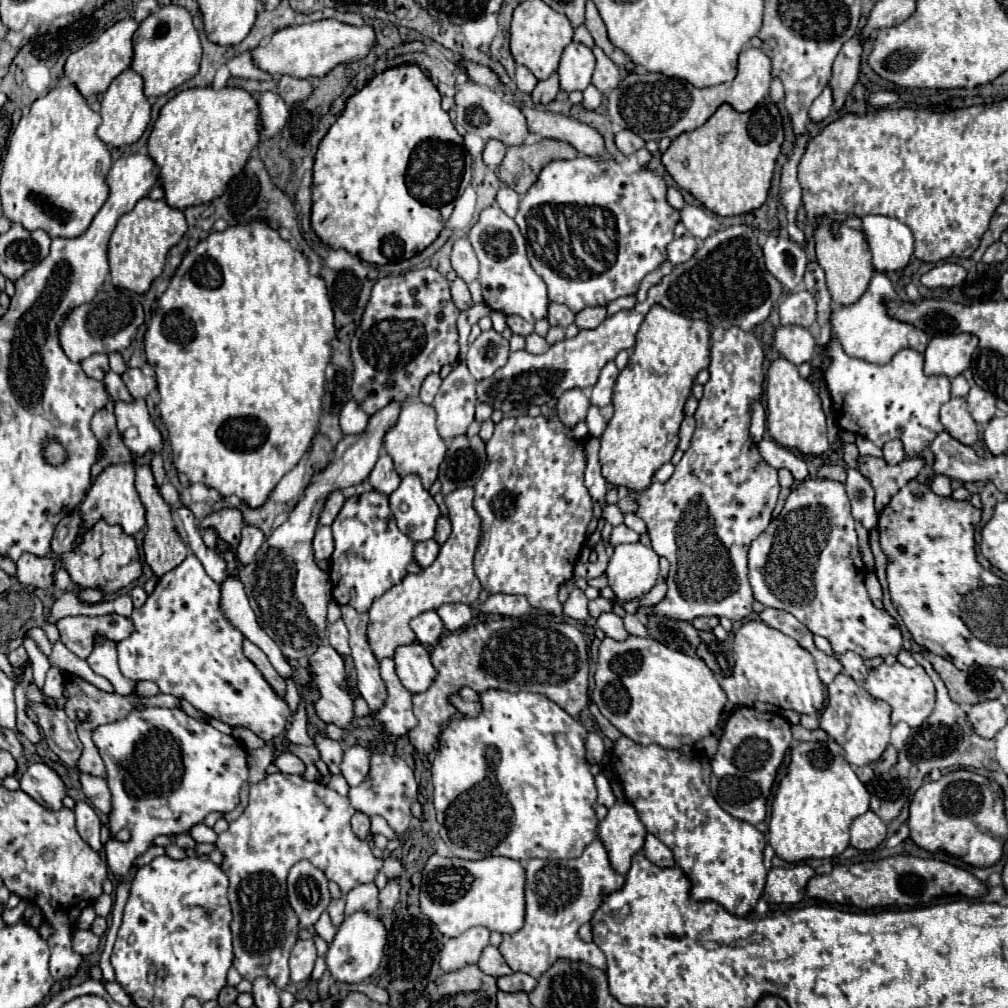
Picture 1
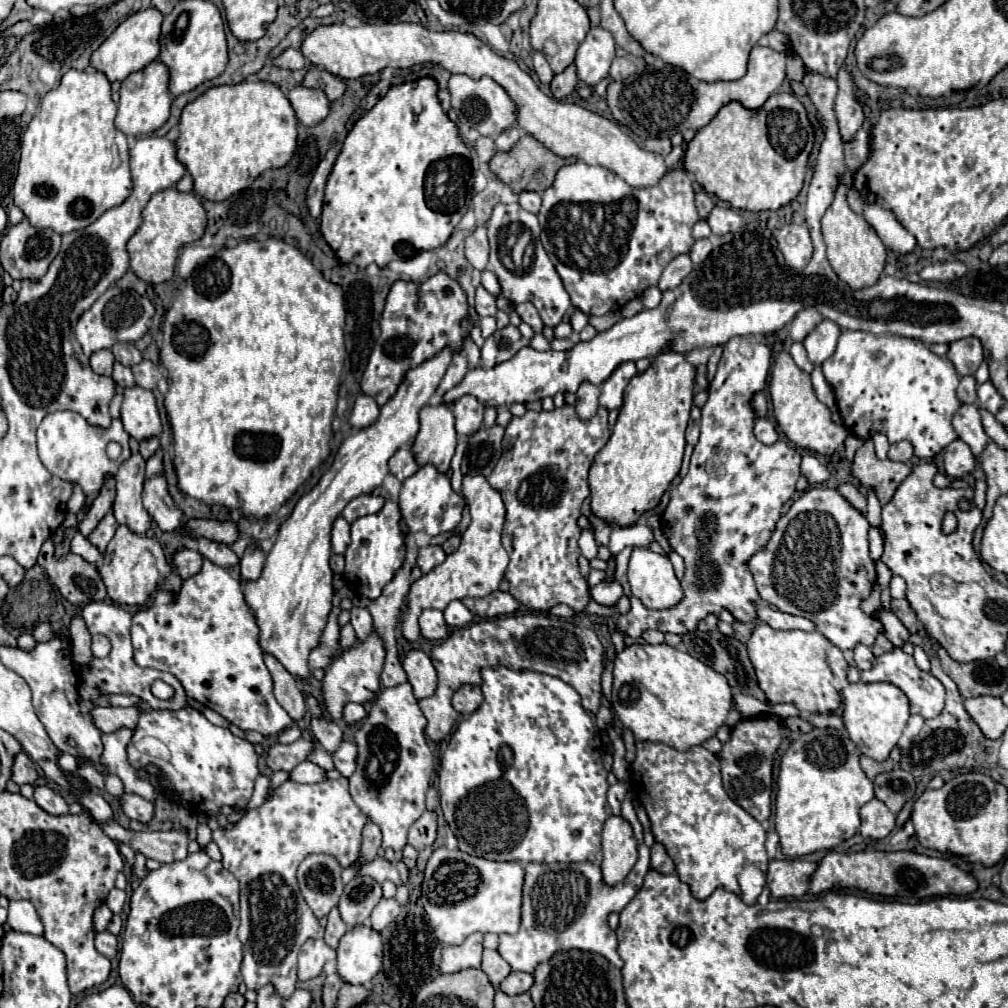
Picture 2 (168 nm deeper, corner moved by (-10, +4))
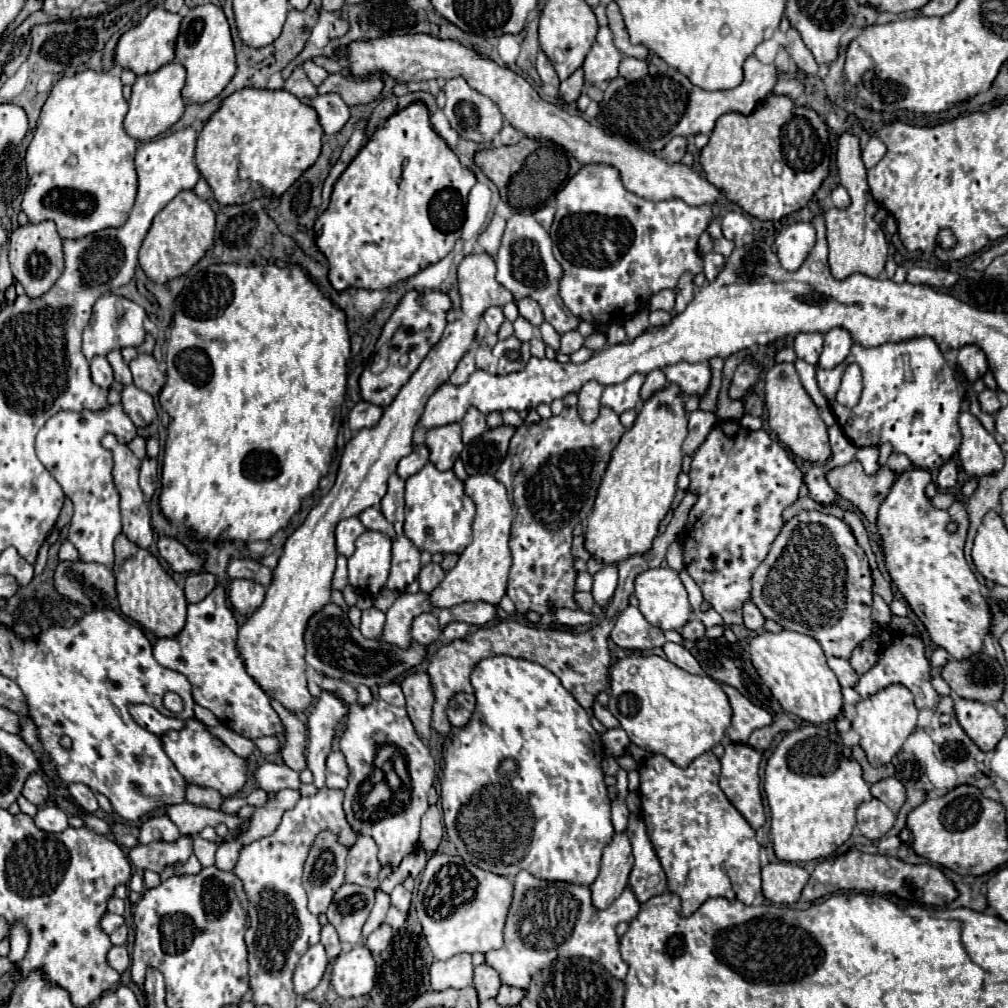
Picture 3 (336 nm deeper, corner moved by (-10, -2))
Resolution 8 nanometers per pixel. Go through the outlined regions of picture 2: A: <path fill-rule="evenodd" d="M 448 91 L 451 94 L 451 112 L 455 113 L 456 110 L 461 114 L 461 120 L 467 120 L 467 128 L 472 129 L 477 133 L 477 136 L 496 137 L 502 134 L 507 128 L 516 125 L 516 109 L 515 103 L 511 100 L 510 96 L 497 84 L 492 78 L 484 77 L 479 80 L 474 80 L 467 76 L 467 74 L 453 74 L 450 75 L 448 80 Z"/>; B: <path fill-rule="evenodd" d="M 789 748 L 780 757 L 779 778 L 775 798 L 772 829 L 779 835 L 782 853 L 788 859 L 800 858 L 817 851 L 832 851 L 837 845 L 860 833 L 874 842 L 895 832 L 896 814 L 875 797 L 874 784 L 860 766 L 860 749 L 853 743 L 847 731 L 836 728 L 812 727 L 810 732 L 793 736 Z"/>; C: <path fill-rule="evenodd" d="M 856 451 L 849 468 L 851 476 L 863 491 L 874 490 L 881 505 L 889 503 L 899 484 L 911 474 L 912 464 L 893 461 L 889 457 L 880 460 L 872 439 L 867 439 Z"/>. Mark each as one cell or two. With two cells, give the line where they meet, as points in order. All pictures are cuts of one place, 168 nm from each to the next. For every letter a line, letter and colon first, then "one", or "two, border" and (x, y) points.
A: one
B: two, border (874, 797), (859, 809), (858, 832)
C: one

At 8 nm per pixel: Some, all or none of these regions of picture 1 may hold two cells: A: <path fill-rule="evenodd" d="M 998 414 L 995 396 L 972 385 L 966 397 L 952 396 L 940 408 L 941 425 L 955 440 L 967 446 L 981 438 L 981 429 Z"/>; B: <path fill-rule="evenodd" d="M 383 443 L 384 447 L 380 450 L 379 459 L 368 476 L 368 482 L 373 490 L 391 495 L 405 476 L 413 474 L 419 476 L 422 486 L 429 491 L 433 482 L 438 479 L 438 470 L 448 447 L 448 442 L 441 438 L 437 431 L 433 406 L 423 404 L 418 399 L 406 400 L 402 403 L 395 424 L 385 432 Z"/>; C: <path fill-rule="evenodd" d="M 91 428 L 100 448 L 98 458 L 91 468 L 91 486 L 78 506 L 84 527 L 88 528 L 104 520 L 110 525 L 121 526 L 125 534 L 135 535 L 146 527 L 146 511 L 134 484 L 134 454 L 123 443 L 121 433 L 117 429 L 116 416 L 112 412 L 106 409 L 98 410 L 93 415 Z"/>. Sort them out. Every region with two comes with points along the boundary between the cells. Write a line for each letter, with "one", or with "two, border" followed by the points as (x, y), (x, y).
A: two, border (966, 397), (965, 401), (968, 412), (981, 428)
B: two, border (383, 448), (392, 460), (393, 468), (401, 479)
C: two, border (133, 463), (117, 462), (107, 464), (92, 479)

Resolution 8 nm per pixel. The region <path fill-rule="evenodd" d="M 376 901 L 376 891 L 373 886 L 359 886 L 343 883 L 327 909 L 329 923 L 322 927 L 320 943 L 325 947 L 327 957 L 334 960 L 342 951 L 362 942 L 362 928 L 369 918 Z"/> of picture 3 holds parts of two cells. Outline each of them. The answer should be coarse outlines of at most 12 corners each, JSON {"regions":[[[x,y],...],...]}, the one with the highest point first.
{"regions":[[[343,883],[327,909],[345,949],[362,942],[373,886]],[[332,924],[322,927],[320,943],[327,957],[346,950]]]}

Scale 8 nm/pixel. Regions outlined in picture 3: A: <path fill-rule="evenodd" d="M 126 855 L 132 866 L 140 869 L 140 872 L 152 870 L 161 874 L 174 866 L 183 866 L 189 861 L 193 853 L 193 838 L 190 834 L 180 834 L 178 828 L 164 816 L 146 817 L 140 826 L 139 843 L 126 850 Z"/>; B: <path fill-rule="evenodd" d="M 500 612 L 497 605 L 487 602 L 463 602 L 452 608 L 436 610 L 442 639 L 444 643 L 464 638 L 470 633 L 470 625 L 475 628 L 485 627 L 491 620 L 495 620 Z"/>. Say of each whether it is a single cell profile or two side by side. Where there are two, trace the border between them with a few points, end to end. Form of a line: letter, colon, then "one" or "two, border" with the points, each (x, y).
A: two, border (180, 834), (170, 841), (156, 839), (145, 844), (139, 843)
B: two, border (469, 625), (464, 621), (455, 620), (450, 621), (442, 628)

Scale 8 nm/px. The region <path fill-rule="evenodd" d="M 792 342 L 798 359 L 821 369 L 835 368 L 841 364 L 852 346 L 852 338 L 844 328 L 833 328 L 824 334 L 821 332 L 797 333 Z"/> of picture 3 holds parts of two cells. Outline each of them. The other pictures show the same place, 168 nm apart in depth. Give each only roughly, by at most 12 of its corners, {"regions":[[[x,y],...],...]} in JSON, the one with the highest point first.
{"regions":[[[844,328],[825,333],[816,367],[835,368],[852,346]],[[797,333],[792,346],[797,358],[816,365],[824,334]]]}

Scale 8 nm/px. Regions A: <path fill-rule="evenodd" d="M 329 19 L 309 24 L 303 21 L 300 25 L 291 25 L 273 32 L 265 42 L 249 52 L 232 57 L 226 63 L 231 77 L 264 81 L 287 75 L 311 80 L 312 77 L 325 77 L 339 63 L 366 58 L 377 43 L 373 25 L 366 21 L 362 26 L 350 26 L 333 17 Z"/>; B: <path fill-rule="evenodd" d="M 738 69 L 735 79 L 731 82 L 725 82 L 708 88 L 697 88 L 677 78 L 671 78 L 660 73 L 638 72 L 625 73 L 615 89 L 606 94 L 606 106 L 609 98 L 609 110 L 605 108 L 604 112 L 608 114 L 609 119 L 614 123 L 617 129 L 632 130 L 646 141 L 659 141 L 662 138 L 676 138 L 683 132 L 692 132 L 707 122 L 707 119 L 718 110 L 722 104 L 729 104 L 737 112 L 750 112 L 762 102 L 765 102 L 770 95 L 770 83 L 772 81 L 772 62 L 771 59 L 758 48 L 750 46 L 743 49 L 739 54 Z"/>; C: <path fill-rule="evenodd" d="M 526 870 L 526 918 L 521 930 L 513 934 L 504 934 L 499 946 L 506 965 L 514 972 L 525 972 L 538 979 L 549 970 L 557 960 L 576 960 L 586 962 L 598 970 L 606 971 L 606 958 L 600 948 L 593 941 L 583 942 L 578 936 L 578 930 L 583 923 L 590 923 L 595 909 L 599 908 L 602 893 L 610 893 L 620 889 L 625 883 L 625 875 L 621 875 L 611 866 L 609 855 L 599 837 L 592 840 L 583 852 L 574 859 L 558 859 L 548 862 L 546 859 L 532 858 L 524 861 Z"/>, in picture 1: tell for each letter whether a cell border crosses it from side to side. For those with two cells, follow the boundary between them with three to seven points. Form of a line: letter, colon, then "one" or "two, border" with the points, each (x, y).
A: two, border (249, 52), (252, 63), (272, 78)
B: one
C: one

